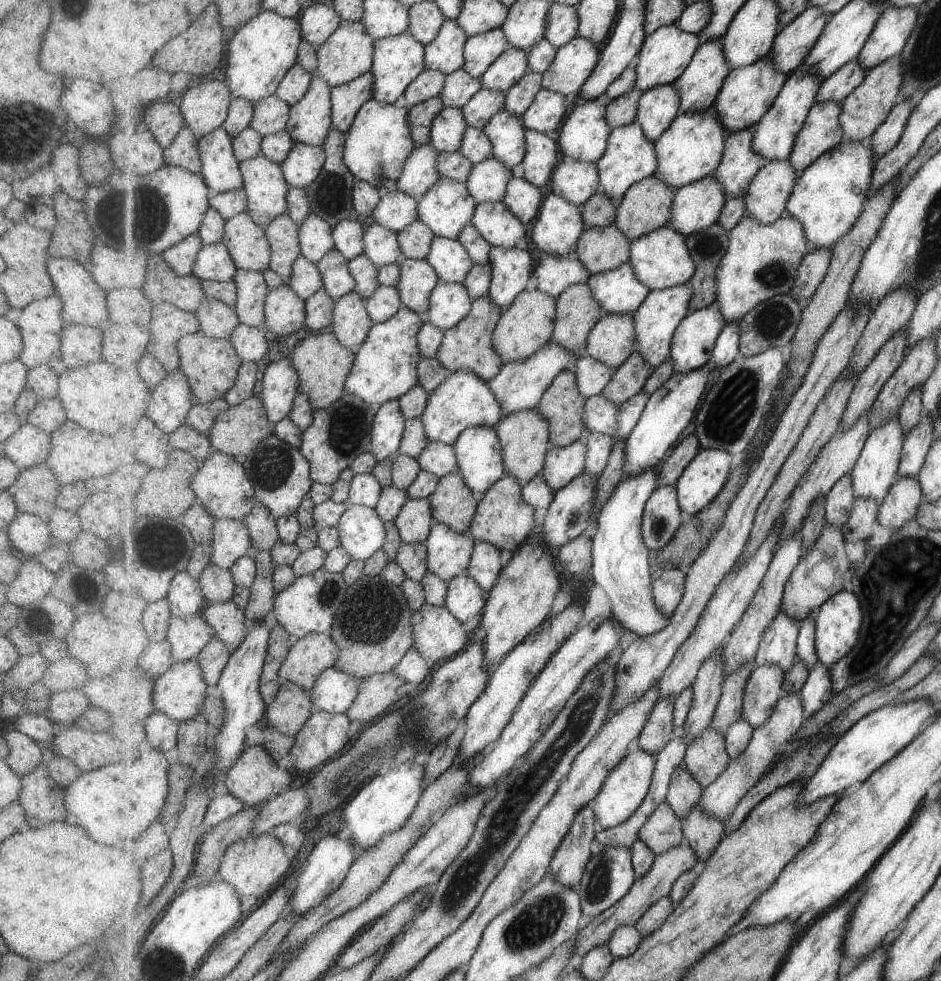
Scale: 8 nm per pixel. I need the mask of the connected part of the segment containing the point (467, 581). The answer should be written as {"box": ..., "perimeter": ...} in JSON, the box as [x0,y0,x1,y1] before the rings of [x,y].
{"box":[444,575,487,623],"perimeter":[[[459,575],[448,583],[448,595],[444,604],[462,623],[467,622],[469,618],[473,618],[475,614],[483,612],[487,599],[483,599],[483,589],[481,585],[469,575]]]}

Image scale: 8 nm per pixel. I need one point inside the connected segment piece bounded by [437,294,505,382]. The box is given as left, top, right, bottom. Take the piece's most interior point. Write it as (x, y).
(470, 345)

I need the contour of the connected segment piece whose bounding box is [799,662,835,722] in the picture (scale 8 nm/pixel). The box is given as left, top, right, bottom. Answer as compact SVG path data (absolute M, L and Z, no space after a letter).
M820 664L815 667L806 680L801 694L806 722L818 713L835 694L832 692L832 674L828 667Z

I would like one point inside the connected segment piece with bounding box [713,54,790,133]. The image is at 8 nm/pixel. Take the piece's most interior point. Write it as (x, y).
(749, 91)

